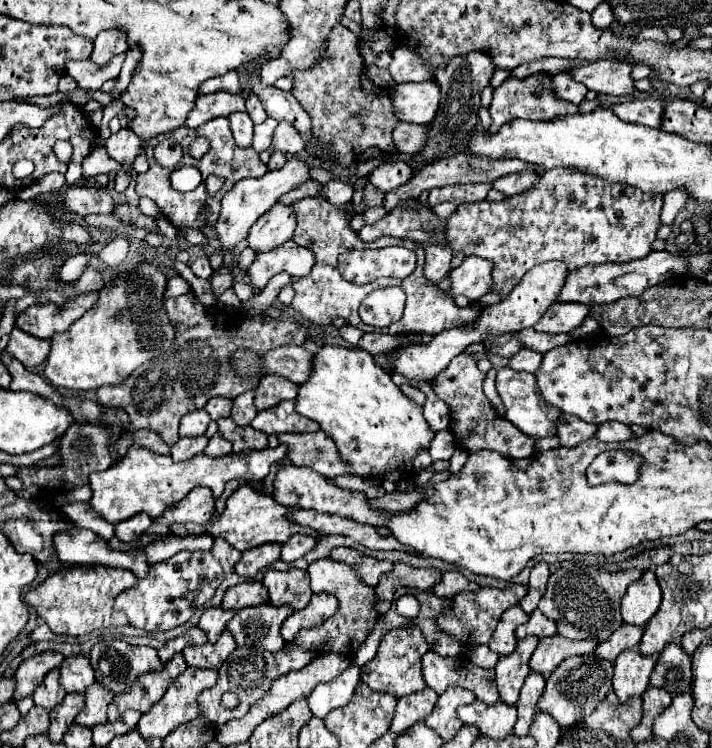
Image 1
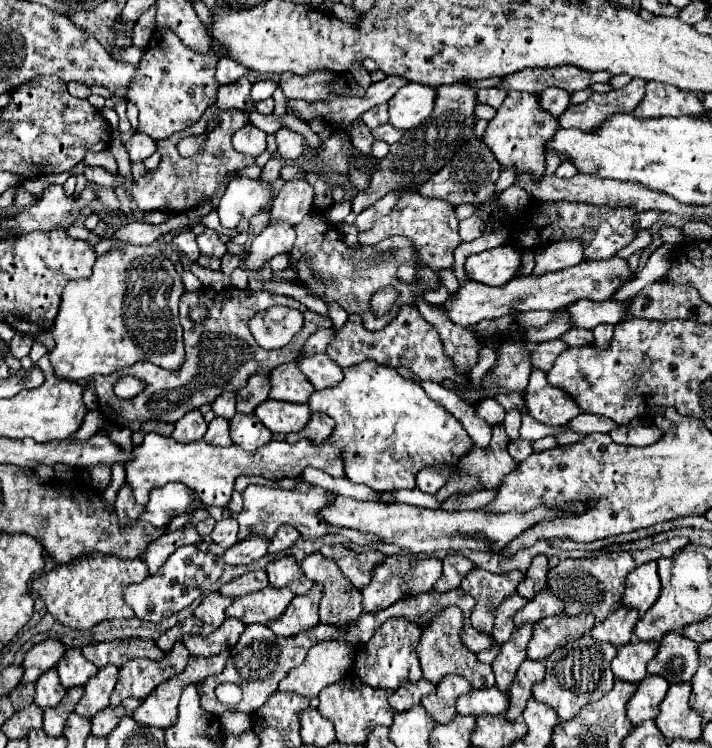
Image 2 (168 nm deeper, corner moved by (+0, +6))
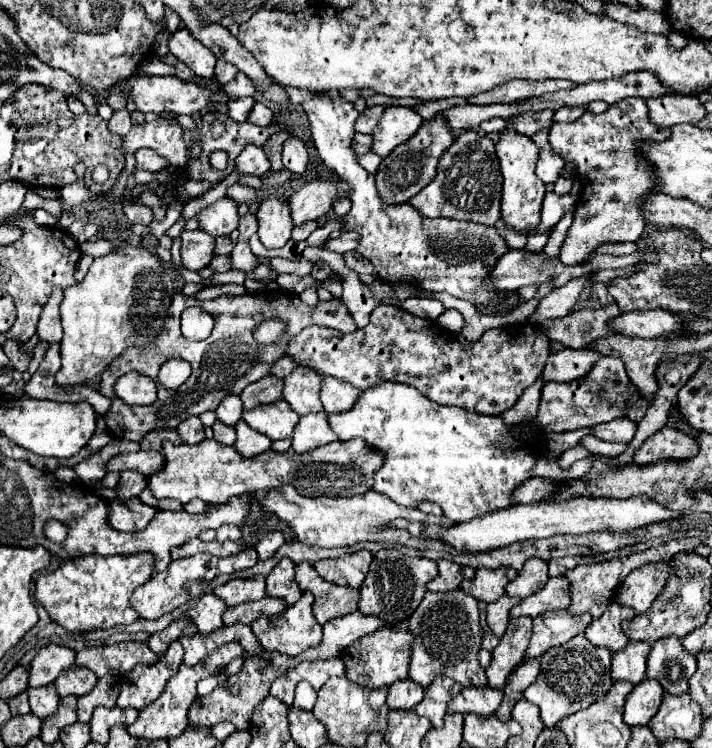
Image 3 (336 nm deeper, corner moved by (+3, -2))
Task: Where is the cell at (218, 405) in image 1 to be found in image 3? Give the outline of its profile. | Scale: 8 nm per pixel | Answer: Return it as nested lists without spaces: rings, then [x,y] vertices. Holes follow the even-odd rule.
[[[228,396],[220,408],[216,408],[216,418],[228,426],[234,426],[242,418],[242,402],[240,396]]]

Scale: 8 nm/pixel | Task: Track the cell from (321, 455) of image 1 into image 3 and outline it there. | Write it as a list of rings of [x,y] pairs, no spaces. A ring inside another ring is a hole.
[[[324,412],[318,414],[308,414],[302,416],[300,422],[294,428],[294,436],[292,436],[292,450],[296,454],[304,454],[312,448],[324,446],[328,442],[338,440],[338,436],[330,430],[328,426],[328,418]]]

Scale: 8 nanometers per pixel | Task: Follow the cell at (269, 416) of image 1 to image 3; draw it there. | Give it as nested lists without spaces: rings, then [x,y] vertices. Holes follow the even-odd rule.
[[[278,400],[276,404],[266,404],[258,406],[252,412],[242,416],[254,430],[262,432],[270,440],[284,440],[290,438],[300,416],[292,412],[292,408],[284,402]]]

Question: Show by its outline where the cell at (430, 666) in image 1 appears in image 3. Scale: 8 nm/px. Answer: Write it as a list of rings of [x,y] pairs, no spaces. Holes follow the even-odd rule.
[[[462,590],[452,592],[426,592],[422,604],[408,618],[408,630],[414,634],[410,678],[422,688],[430,686],[436,676],[448,676],[462,686],[484,686],[486,670],[478,664],[478,650],[482,642],[482,626],[478,616],[476,598]]]

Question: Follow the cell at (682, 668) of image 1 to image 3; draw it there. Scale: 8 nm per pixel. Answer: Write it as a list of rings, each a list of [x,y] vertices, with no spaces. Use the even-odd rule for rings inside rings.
[[[668,636],[654,642],[650,656],[646,678],[654,678],[664,686],[668,694],[684,694],[688,692],[688,680],[696,672],[696,656],[684,650],[678,636]]]

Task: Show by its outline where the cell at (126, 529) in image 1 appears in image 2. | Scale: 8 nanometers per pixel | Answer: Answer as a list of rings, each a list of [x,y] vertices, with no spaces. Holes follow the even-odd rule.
[[[123,484],[117,492],[117,502],[115,502],[115,508],[117,508],[117,516],[121,520],[121,524],[127,524],[131,520],[137,520],[143,512],[143,506],[139,506],[133,498],[133,492],[129,488],[129,484]]]

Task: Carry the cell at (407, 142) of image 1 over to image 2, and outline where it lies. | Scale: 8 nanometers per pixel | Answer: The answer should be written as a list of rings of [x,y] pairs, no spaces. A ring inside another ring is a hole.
[[[383,124],[375,130],[371,130],[375,140],[385,140],[387,144],[395,144],[395,140],[399,140],[399,136],[403,136],[403,132],[399,132],[397,128],[391,128],[389,124]]]

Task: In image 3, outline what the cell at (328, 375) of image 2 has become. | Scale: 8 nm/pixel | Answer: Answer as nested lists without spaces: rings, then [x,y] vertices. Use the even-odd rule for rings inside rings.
[[[320,374],[320,400],[324,404],[326,412],[344,412],[352,408],[356,398],[360,396],[358,388],[352,388],[352,384],[344,384],[344,380],[336,380],[334,376]]]

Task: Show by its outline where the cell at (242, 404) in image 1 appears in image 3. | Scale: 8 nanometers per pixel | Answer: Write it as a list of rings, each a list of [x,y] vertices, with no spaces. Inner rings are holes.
[[[266,376],[266,378],[254,382],[252,386],[244,388],[244,392],[240,394],[244,412],[248,412],[256,406],[272,404],[280,398],[282,398],[282,378],[276,378],[276,376]]]

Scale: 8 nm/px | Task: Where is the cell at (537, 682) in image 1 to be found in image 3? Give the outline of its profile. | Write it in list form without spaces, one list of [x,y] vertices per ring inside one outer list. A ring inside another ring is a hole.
[[[524,660],[506,680],[506,686],[504,686],[504,700],[500,704],[500,708],[496,710],[496,716],[498,720],[510,720],[510,714],[512,714],[512,708],[514,704],[522,698],[522,692],[528,684],[532,684],[532,680],[536,680],[540,672],[540,664],[538,660]]]

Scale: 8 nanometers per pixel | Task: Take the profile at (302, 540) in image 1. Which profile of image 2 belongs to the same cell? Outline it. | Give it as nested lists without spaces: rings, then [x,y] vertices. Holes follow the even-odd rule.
[[[279,526],[275,536],[269,540],[269,554],[277,554],[277,552],[287,550],[291,544],[295,544],[297,538],[299,538],[299,532],[295,532],[295,528]]]

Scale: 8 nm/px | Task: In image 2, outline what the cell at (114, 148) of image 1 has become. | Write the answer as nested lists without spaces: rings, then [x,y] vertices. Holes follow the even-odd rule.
[[[137,132],[127,144],[125,144],[131,162],[143,162],[145,158],[149,158],[155,150],[157,150],[157,142],[151,140],[151,136],[143,136],[141,132]]]

